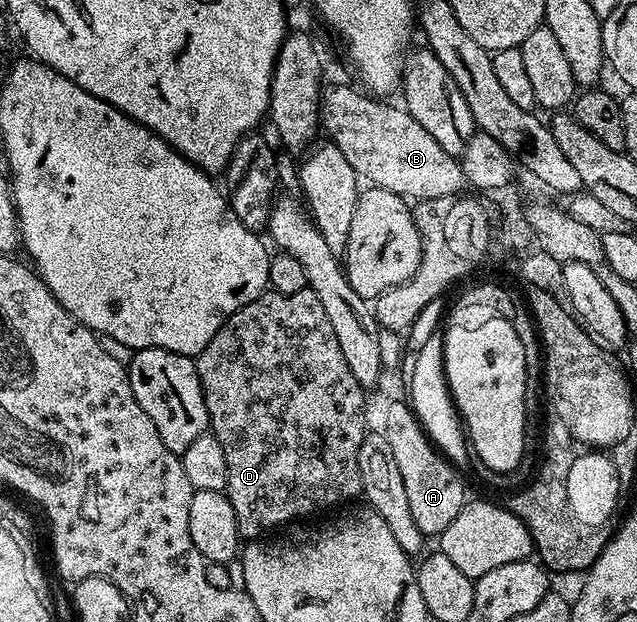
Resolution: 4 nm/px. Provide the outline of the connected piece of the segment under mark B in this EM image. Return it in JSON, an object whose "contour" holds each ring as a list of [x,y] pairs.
{"contour":[[[326,84],[324,86],[322,95],[321,95],[321,124],[320,128],[323,130],[324,136],[325,133],[328,140],[335,147],[339,147],[339,151],[343,151],[344,157],[347,159],[347,163],[351,163],[351,167],[355,167],[355,171],[357,172],[358,178],[364,179],[365,177],[370,186],[376,187],[378,189],[386,189],[387,191],[391,191],[395,195],[399,195],[400,197],[406,199],[412,199],[414,202],[419,202],[425,199],[439,199],[440,196],[451,196],[456,198],[458,194],[462,192],[461,188],[466,188],[467,182],[465,176],[463,175],[463,171],[461,170],[461,162],[456,157],[452,157],[450,153],[447,151],[443,151],[443,147],[439,147],[439,143],[435,143],[435,139],[431,139],[431,134],[427,132],[427,127],[419,127],[419,123],[415,123],[415,119],[409,114],[408,111],[405,110],[400,104],[397,105],[385,105],[389,103],[382,103],[377,99],[368,99],[369,101],[365,101],[362,105],[353,105],[349,110],[345,113],[345,118],[341,121],[341,101],[345,101],[351,96],[353,93],[353,89],[349,85],[329,85]]]}

